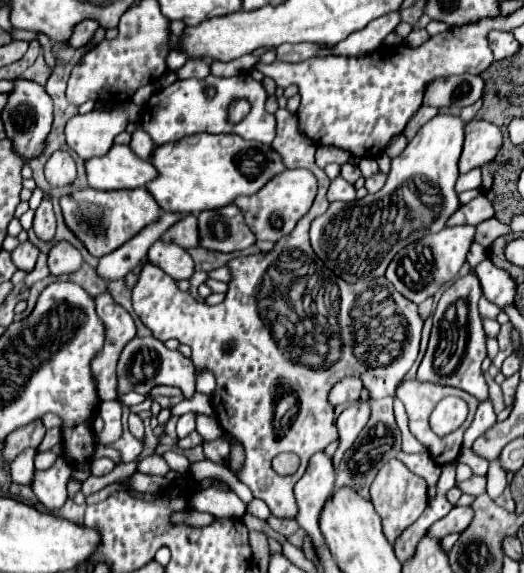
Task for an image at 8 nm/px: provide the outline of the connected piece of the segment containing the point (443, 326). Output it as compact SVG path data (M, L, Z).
M474 273L456 279L444 291L434 313L434 327L430 333L428 351L418 367L420 381L458 387L478 399L486 399L488 385L480 371L480 365L486 359L486 333L482 327L482 317L478 313L480 297L482 297L482 285Z

